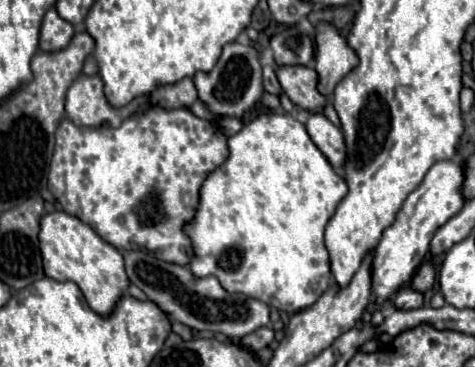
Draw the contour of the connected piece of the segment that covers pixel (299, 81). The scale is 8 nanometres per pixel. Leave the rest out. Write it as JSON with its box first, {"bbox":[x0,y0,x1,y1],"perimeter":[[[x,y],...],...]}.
{"bbox":[277,65,327,113],"perimeter":[[[309,65],[277,67],[277,77],[283,91],[297,107],[309,113],[323,113],[327,105],[327,97],[317,89],[319,75],[313,67]]]}

